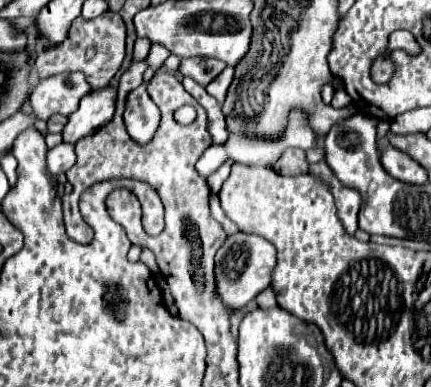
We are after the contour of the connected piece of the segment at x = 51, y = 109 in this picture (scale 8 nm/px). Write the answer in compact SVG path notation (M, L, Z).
M61 73L39 81L31 91L33 117L47 121L51 115L69 115L77 109L79 99L91 91L83 73Z

